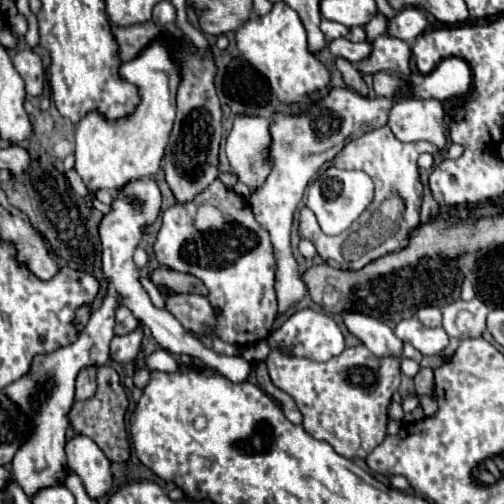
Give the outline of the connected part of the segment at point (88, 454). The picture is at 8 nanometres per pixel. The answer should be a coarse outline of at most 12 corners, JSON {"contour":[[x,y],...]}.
{"contour":[[86,435],[66,443],[68,469],[92,499],[112,489],[110,461]]}

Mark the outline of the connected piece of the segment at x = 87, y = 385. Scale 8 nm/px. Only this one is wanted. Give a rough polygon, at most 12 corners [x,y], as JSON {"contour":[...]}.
{"contour":[[86,367],[76,383],[78,401],[94,395],[94,371]]}

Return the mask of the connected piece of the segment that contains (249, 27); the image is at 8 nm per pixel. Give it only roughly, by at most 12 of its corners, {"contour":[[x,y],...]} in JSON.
{"contour":[[294,9],[236,29],[236,47],[284,103],[330,83]]}

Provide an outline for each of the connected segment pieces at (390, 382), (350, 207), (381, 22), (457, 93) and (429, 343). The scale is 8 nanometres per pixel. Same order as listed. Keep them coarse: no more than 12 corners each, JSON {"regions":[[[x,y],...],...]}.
{"regions":[[[272,351],[272,383],[346,459],[384,441],[400,359]],[[328,167],[306,207],[324,233],[342,233],[370,205],[364,171]],[[378,13],[364,29],[368,41],[386,31],[388,19]],[[448,57],[416,75],[410,97],[458,101],[470,93],[470,67]],[[414,317],[394,333],[422,355],[438,355],[448,345],[442,327],[426,329]]]}

